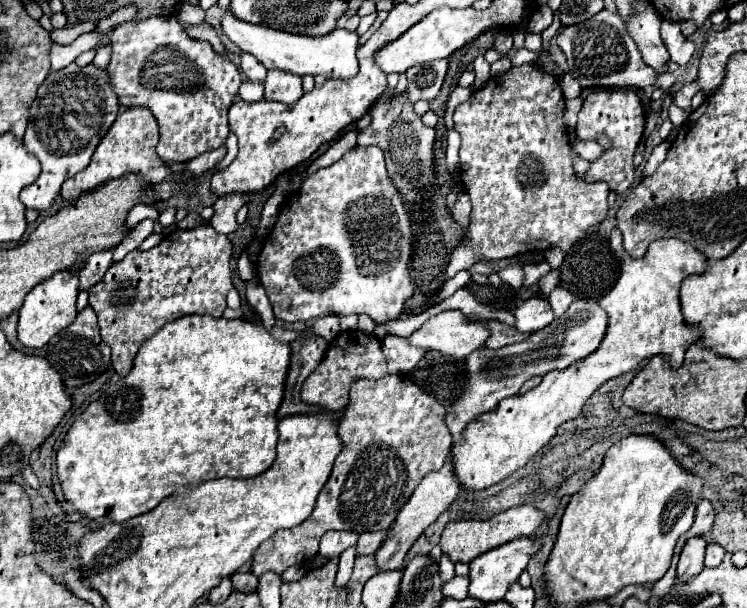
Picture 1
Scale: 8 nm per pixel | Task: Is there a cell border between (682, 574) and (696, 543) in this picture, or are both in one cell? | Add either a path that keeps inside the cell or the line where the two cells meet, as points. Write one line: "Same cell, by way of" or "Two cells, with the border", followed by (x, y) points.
Same cell, by way of (691, 570)

